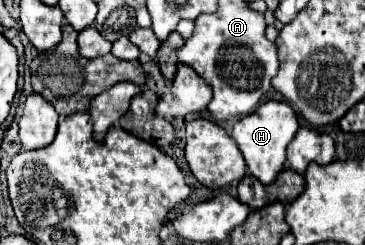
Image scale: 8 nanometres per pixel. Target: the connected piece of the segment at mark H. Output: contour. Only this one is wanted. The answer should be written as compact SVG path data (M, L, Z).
M266 101L254 113L244 115L234 125L232 137L246 159L248 171L256 179L260 179L260 183L272 183L272 179L276 179L276 175L284 169L286 147L294 139L296 131L298 131L298 117L294 109L284 101Z

